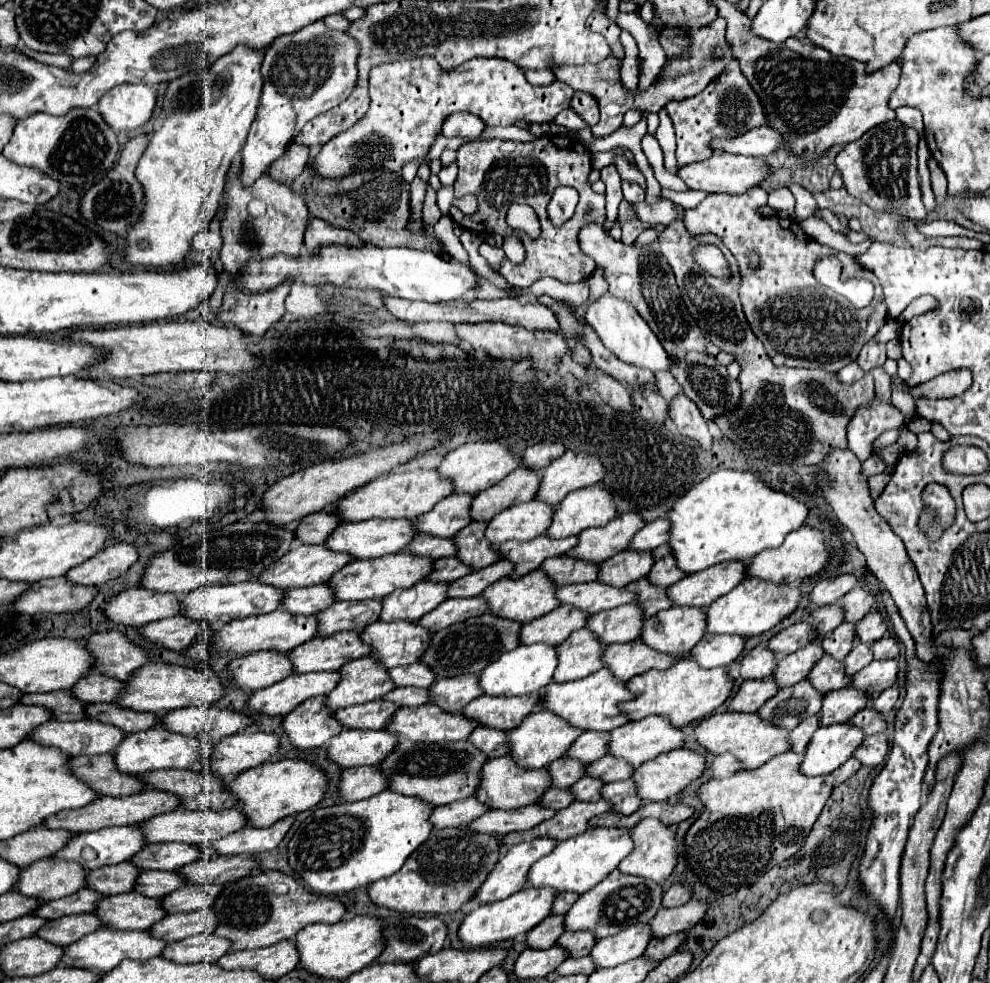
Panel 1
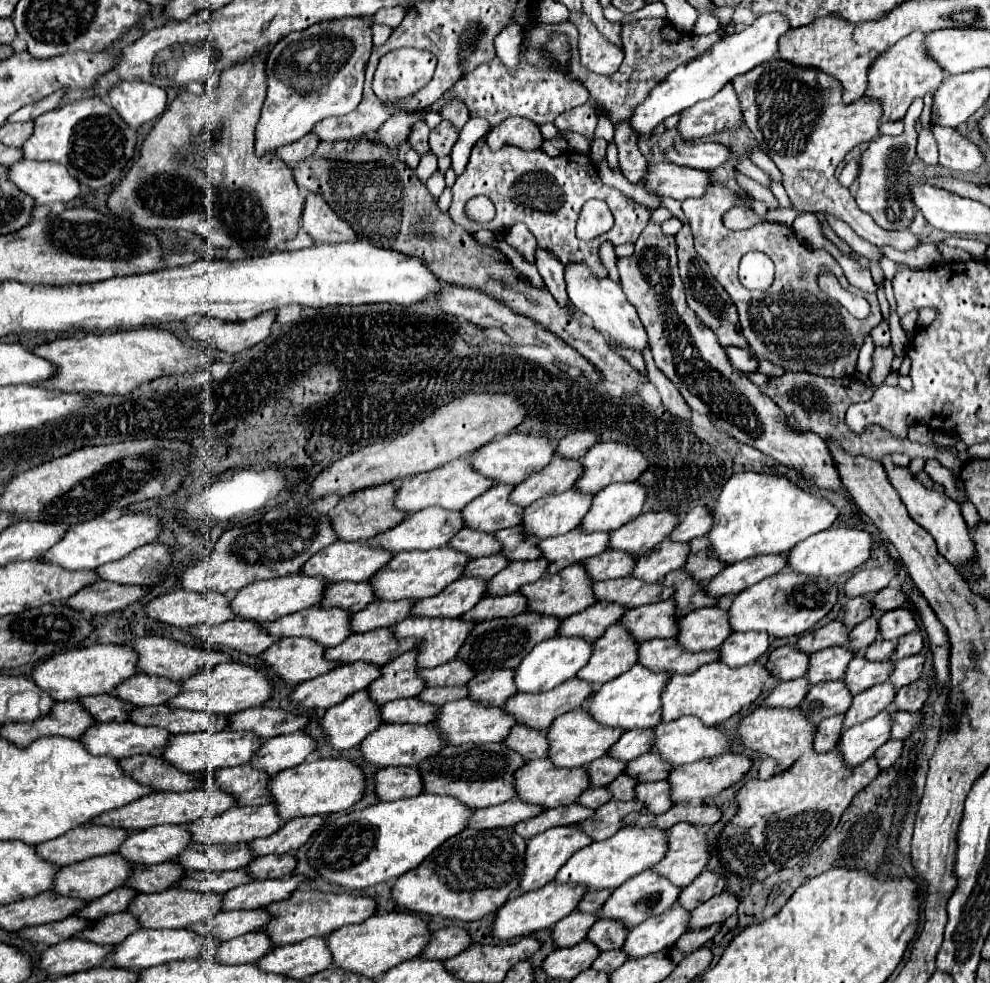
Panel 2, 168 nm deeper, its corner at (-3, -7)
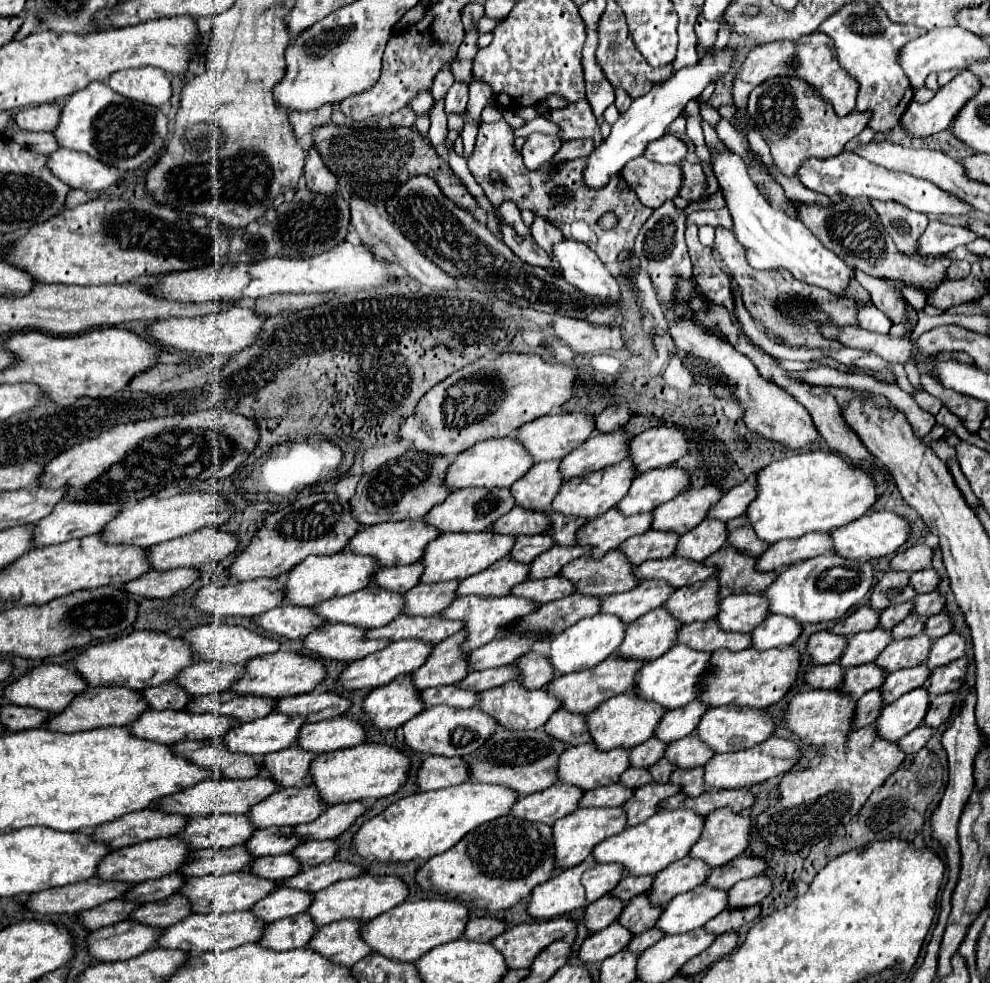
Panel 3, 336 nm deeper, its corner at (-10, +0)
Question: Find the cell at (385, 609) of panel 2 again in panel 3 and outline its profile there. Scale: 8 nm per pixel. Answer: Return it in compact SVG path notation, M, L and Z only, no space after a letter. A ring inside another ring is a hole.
M459 581L449 583L421 583L405 593L405 613L407 615L439 615L453 603Z

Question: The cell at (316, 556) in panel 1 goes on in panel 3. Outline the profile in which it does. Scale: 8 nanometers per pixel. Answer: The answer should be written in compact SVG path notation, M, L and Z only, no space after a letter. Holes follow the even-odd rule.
M407 519L401 523L381 523L373 527L361 527L359 533L349 541L349 551L357 555L373 555L381 567L393 567L393 565L407 565L417 563L423 557L425 547L437 539L441 533L433 531L433 527L425 527L421 519Z

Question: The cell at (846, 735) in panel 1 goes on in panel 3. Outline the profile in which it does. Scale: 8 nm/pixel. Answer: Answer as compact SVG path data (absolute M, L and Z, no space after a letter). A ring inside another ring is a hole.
M913 689L899 697L897 701L889 703L885 711L881 711L877 719L877 733L883 739L899 741L907 733L911 733L915 727L919 727L927 715L931 701L927 689Z

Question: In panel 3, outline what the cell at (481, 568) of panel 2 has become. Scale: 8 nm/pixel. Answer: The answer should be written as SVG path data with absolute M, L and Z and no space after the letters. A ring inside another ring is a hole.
M549 535L517 537L517 543L515 543L513 551L509 553L509 557L513 557L515 561L521 561L521 563L531 563L537 555L541 555L543 551L547 551L553 545L555 543L553 543L553 539L549 539Z

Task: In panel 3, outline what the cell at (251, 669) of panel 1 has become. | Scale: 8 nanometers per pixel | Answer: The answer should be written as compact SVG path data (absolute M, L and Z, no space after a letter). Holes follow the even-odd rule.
M327 623L309 633L303 645L309 653L331 661L357 661L389 645L385 639L365 639L365 631L347 623Z

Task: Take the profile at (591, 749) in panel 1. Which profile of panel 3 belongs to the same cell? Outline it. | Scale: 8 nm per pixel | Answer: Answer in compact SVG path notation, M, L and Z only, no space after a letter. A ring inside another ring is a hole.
M697 699L687 703L685 707L669 711L661 719L661 723L655 731L655 737L665 743L671 743L681 737L693 735L693 731L697 729L697 719L701 719L701 715L705 715L705 711L709 711L709 703L703 703Z

